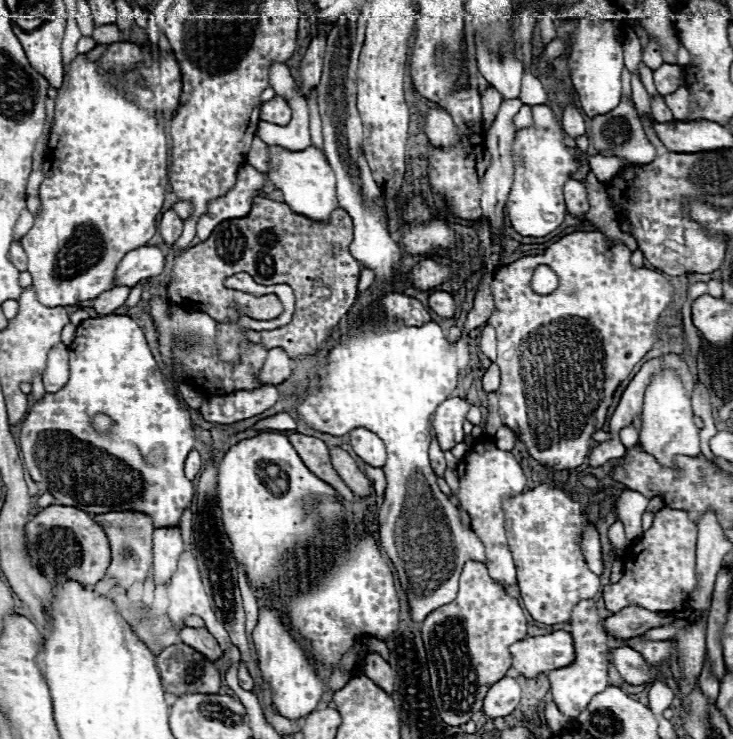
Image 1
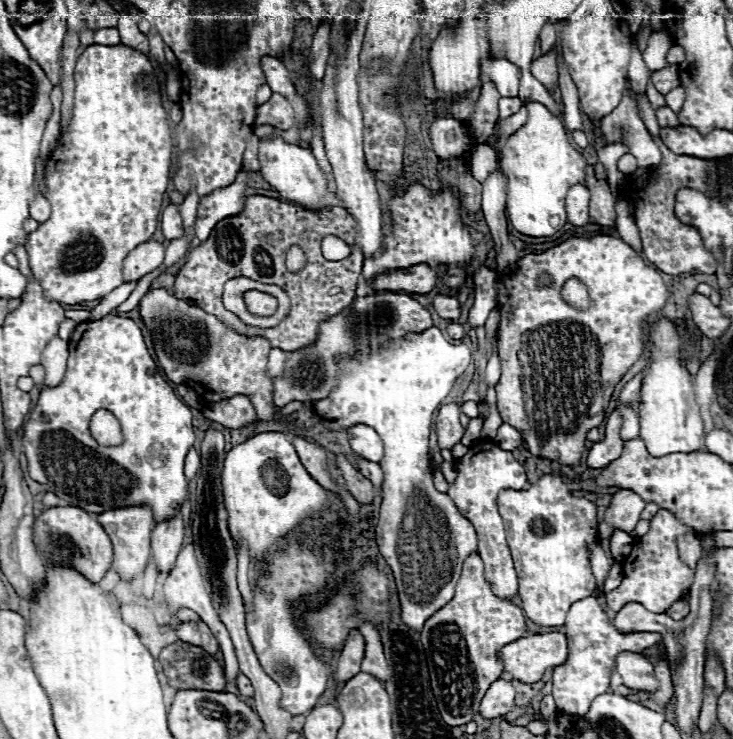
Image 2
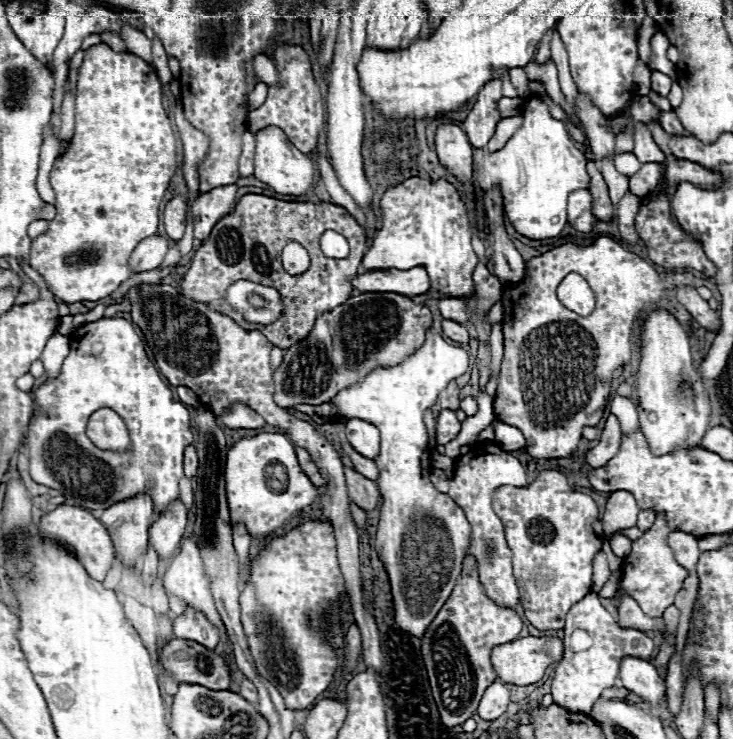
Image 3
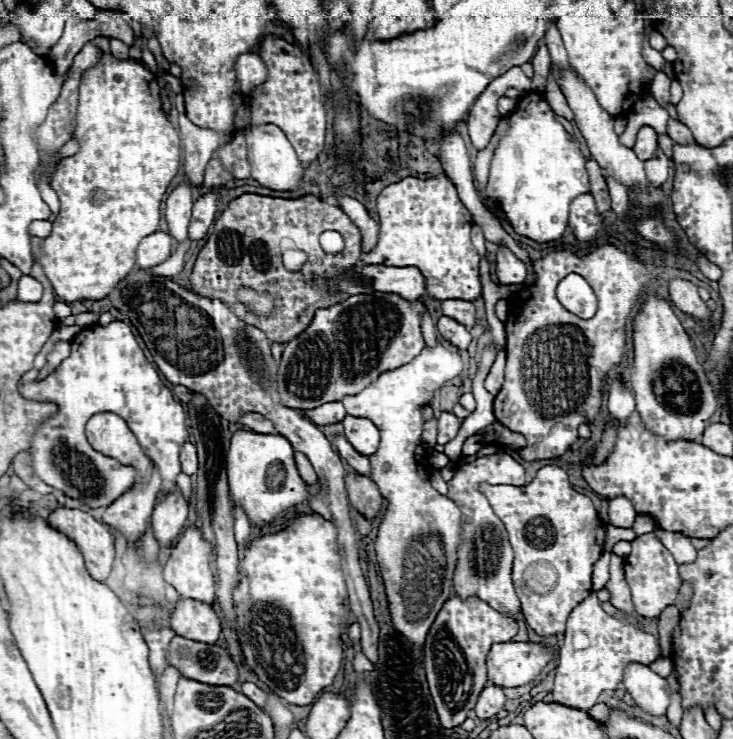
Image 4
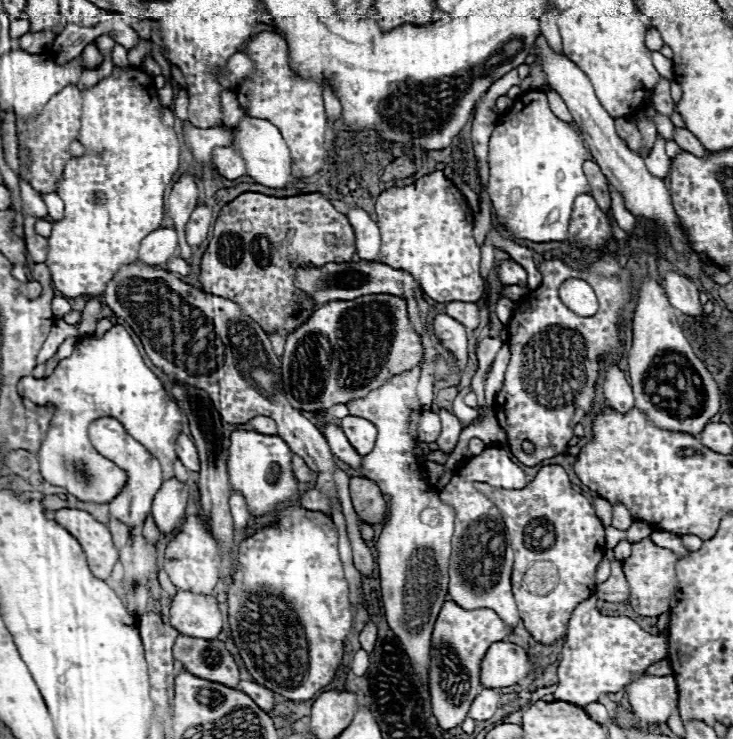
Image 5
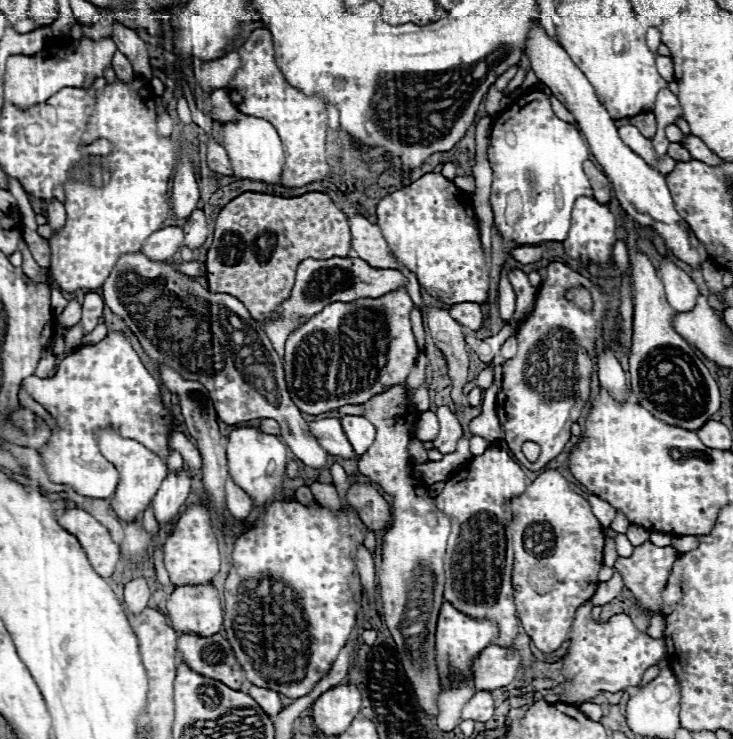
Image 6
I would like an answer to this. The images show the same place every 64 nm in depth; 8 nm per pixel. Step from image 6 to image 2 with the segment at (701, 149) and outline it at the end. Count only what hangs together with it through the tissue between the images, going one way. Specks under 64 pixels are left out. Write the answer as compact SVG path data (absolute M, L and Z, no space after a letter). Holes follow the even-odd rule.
M660 106L660 108L656 108L656 118L658 118L658 124L660 126L678 126L680 122L678 122L678 116L668 108L668 106Z

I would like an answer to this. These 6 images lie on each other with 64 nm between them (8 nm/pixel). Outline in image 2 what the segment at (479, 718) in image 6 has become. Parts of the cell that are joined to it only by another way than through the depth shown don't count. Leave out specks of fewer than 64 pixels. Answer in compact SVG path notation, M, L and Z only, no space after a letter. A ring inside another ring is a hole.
M496 680L488 688L488 692L480 704L480 714L488 720L500 718L514 708L514 700L516 700L514 684L508 680Z

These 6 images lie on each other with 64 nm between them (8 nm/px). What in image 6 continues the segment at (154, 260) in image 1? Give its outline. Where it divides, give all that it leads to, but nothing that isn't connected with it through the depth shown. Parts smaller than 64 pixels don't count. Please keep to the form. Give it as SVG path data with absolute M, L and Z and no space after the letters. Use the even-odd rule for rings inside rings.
M166 226L148 236L148 240L142 244L142 252L144 256L148 256L148 260L170 260L182 246L182 240L182 228Z

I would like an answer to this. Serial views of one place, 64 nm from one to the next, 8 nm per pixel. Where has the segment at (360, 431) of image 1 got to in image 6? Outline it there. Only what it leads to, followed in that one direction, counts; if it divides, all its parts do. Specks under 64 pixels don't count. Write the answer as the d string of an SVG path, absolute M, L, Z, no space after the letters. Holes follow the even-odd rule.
M344 416L340 418L342 428L358 456L362 456L370 446L376 436L376 428L364 418L364 416Z

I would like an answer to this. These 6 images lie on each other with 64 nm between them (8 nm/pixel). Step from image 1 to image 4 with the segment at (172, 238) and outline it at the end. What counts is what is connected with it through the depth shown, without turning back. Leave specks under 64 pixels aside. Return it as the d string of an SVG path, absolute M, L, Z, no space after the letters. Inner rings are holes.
M190 184L178 186L166 200L164 218L168 222L168 232L176 242L184 242L188 236L192 204L194 204L194 188Z

